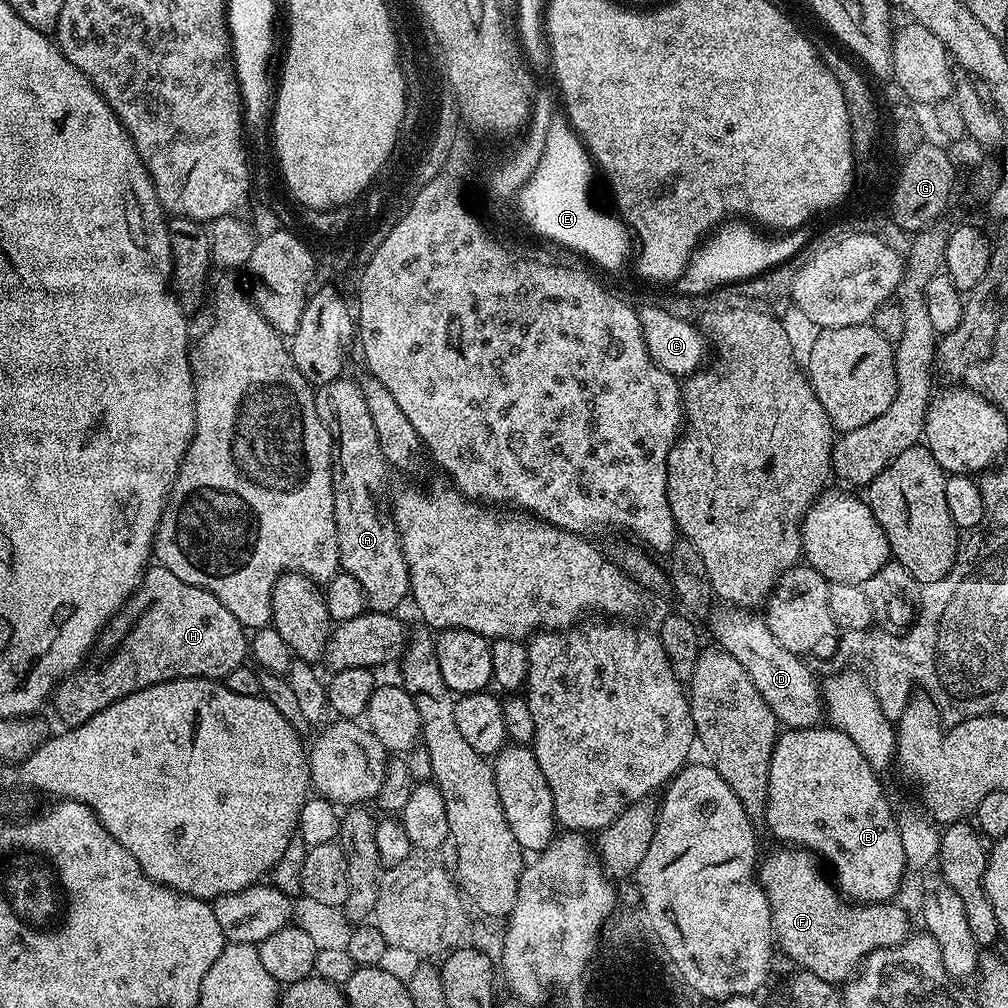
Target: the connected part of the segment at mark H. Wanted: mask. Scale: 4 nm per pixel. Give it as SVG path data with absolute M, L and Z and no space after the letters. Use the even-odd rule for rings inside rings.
M152 566L145 571L136 593L125 600L124 607L109 620L107 628L98 638L91 659L56 685L50 704L56 707L56 716L61 720L61 725L81 724L94 718L98 710L106 710L106 706L118 702L118 698L126 698L158 682L195 676L201 680L220 680L228 676L230 670L245 663L249 643L244 625L234 618L234 614L230 614L230 610L226 610L226 606L222 606L222 602L218 602L218 598L214 598L214 594L198 586L190 586L190 582L182 582L182 578L170 574L170 570Z

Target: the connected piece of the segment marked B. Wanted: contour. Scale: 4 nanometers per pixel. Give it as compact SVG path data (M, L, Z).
M836 727L789 728L776 737L770 758L770 790L764 824L780 842L815 854L830 872L832 867L831 875L837 889L857 905L891 901L906 877L898 816L892 813L892 804L880 780L854 742Z

